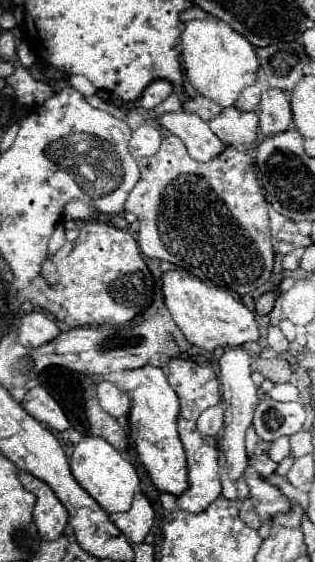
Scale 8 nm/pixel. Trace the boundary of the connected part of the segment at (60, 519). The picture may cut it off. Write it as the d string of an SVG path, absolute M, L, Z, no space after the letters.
M21 473L19 479L21 479L21 483L25 485L27 491L33 491L37 495L37 503L35 503L35 509L33 509L33 519L35 519L39 537L43 541L45 539L59 539L65 531L65 525L67 525L65 507L53 495L53 491L43 481L39 481L37 477L33 477L29 473Z

